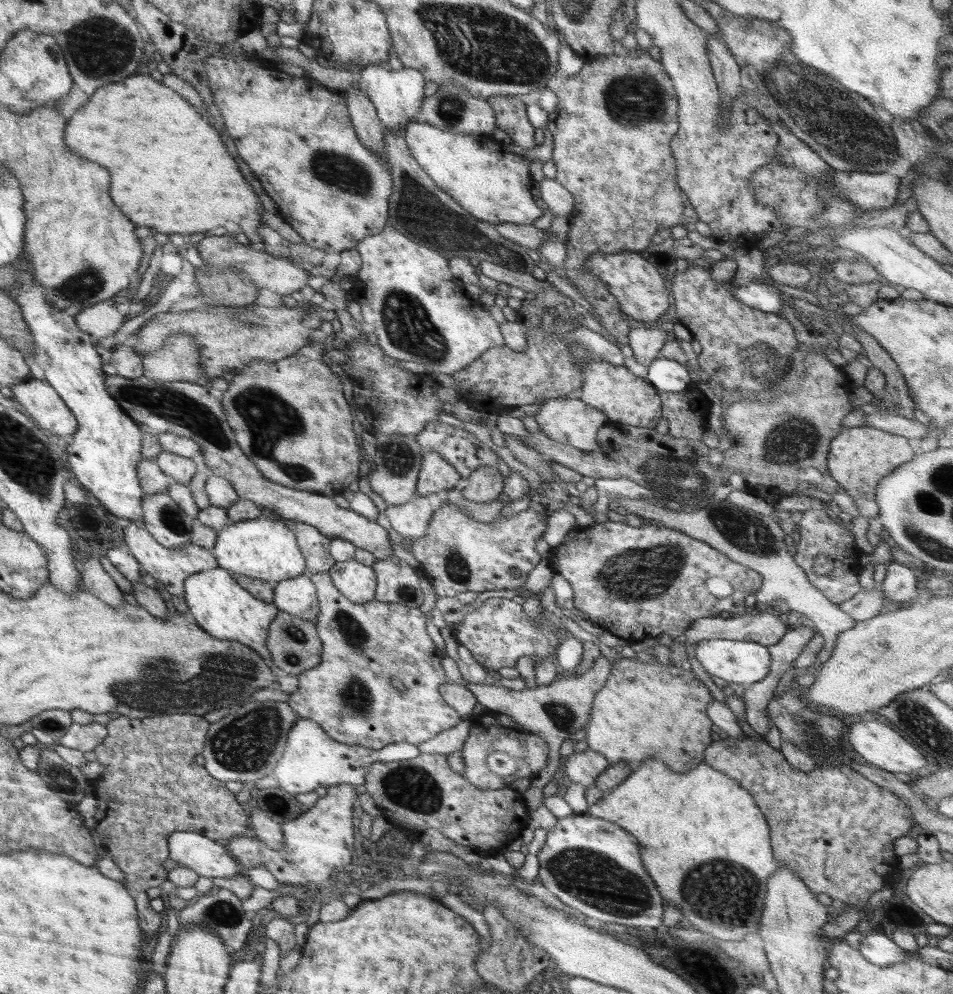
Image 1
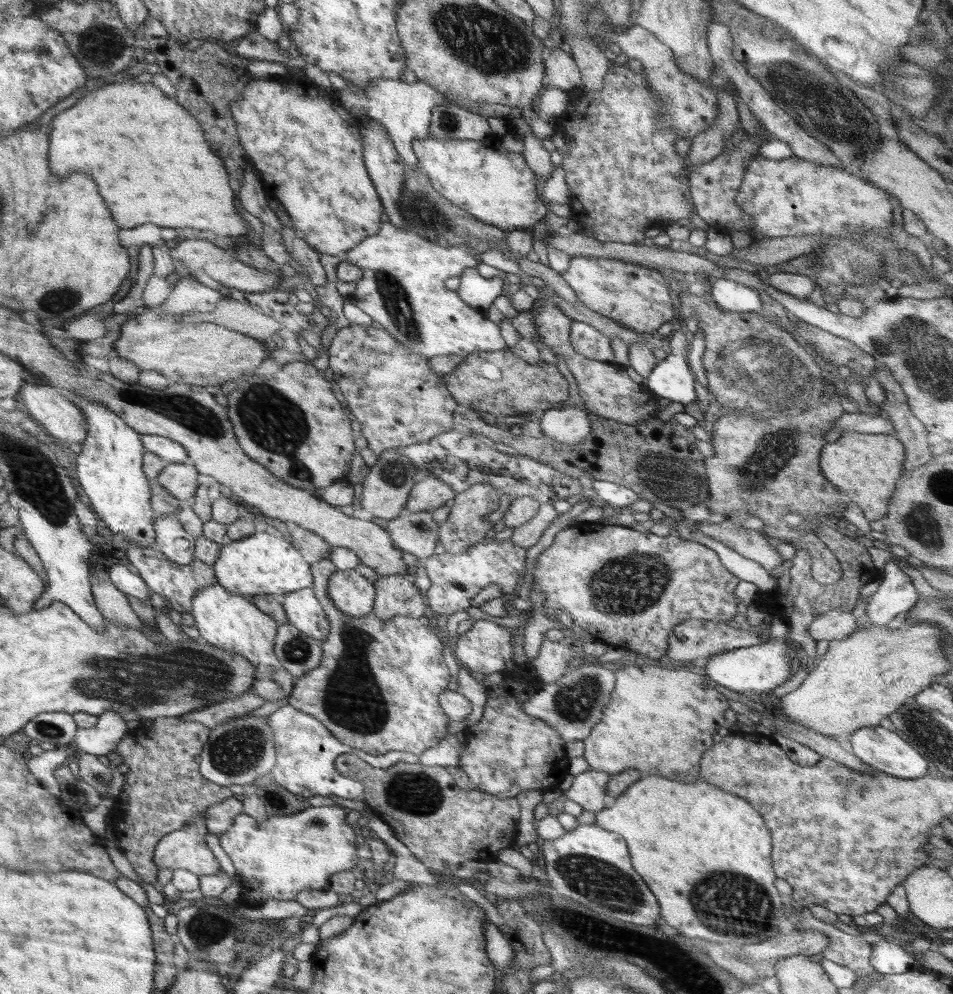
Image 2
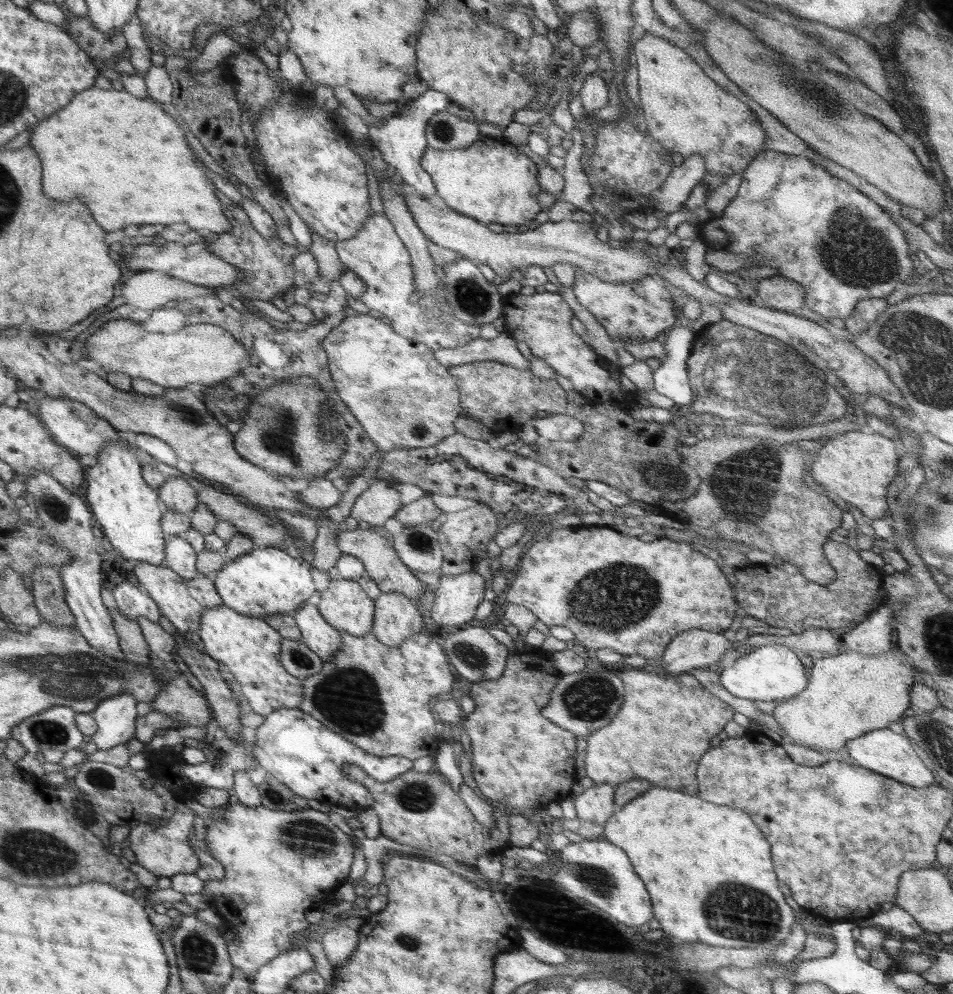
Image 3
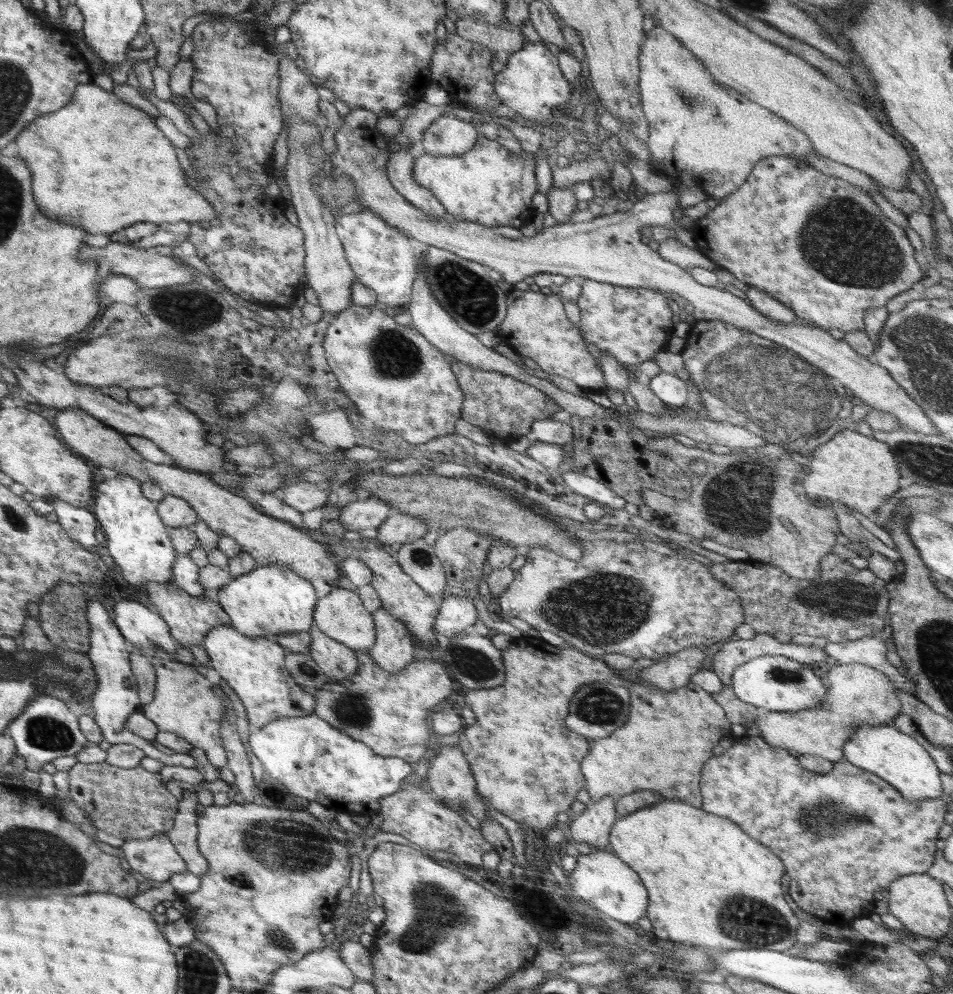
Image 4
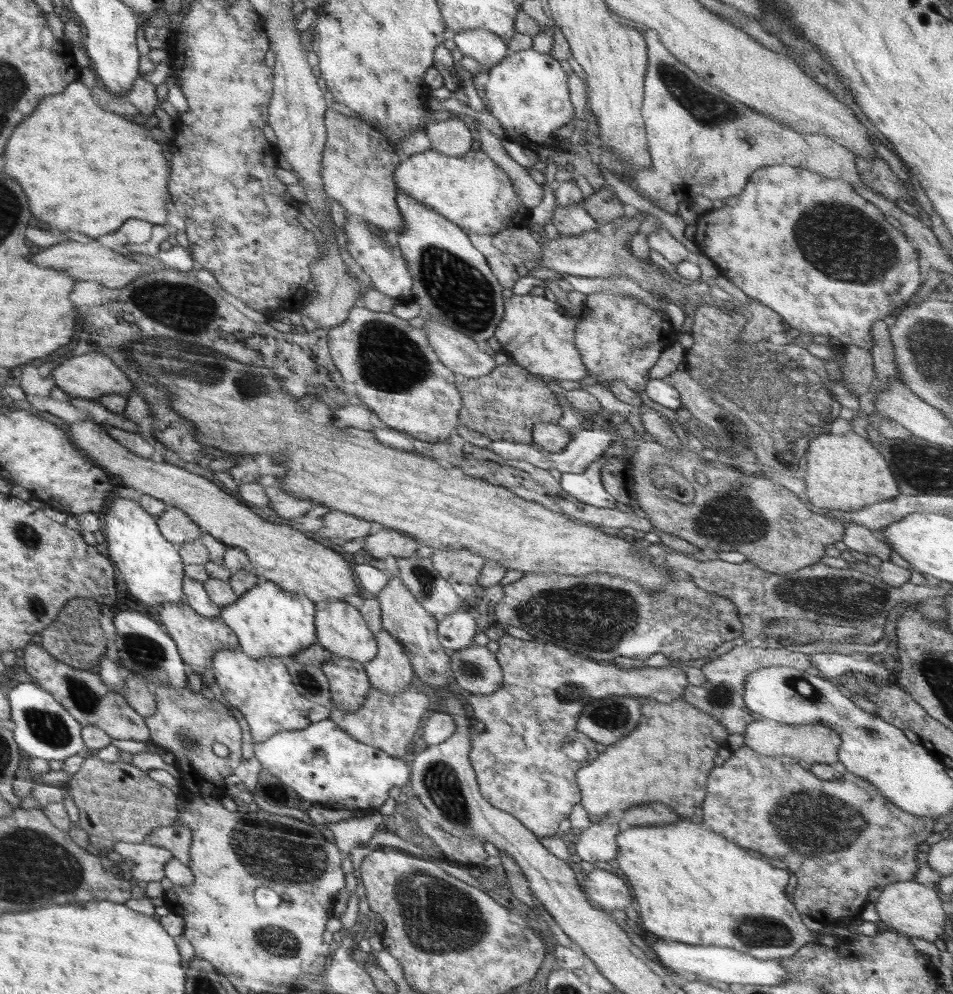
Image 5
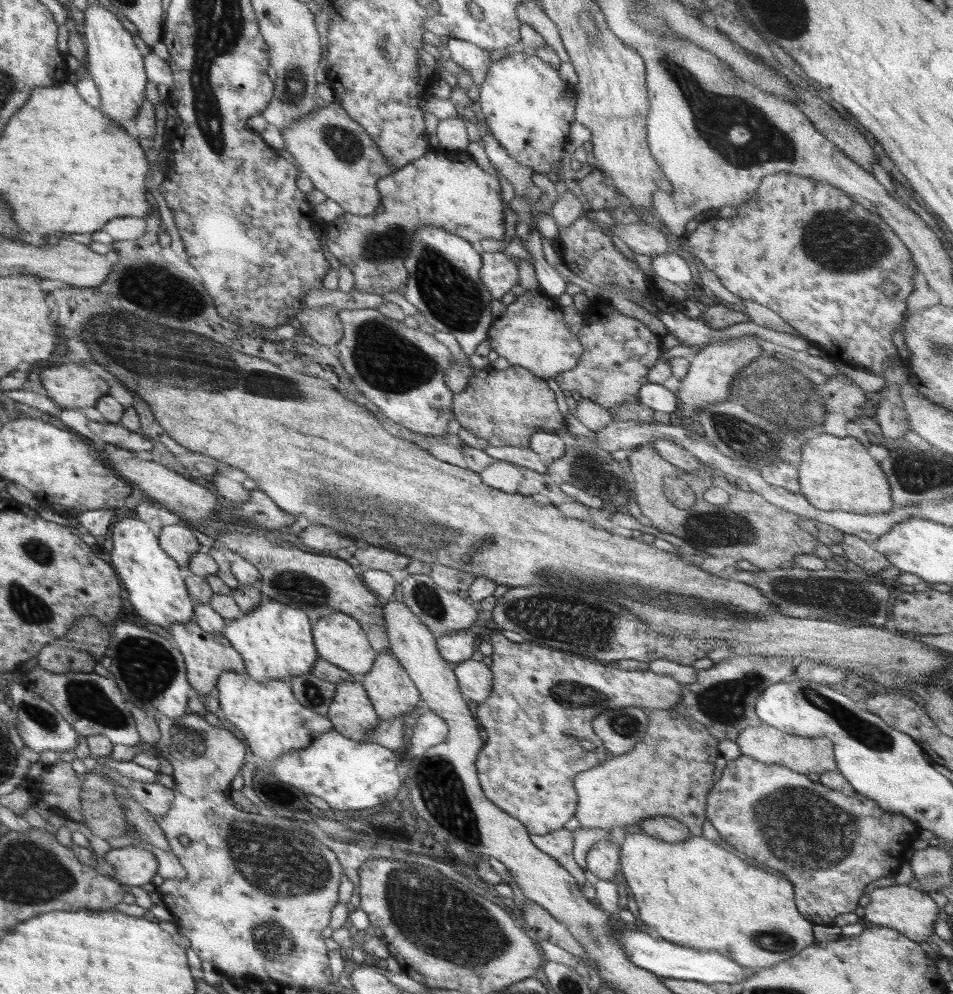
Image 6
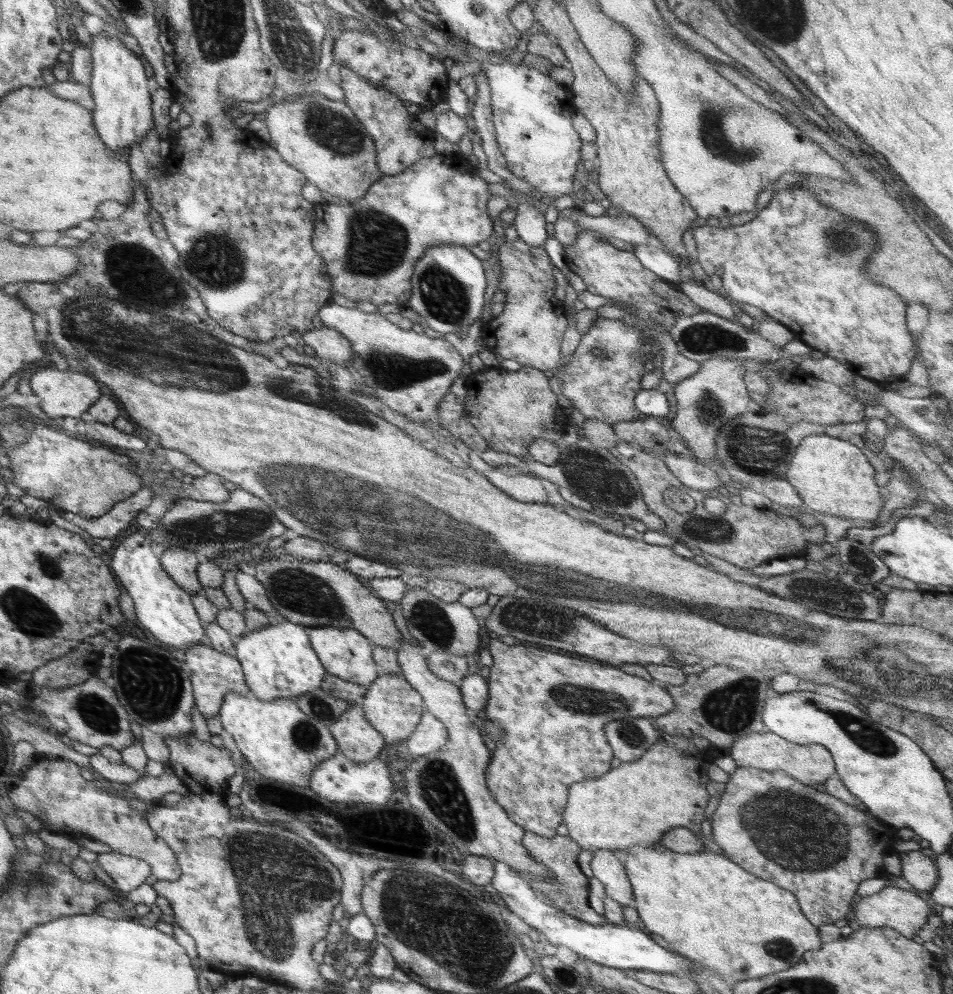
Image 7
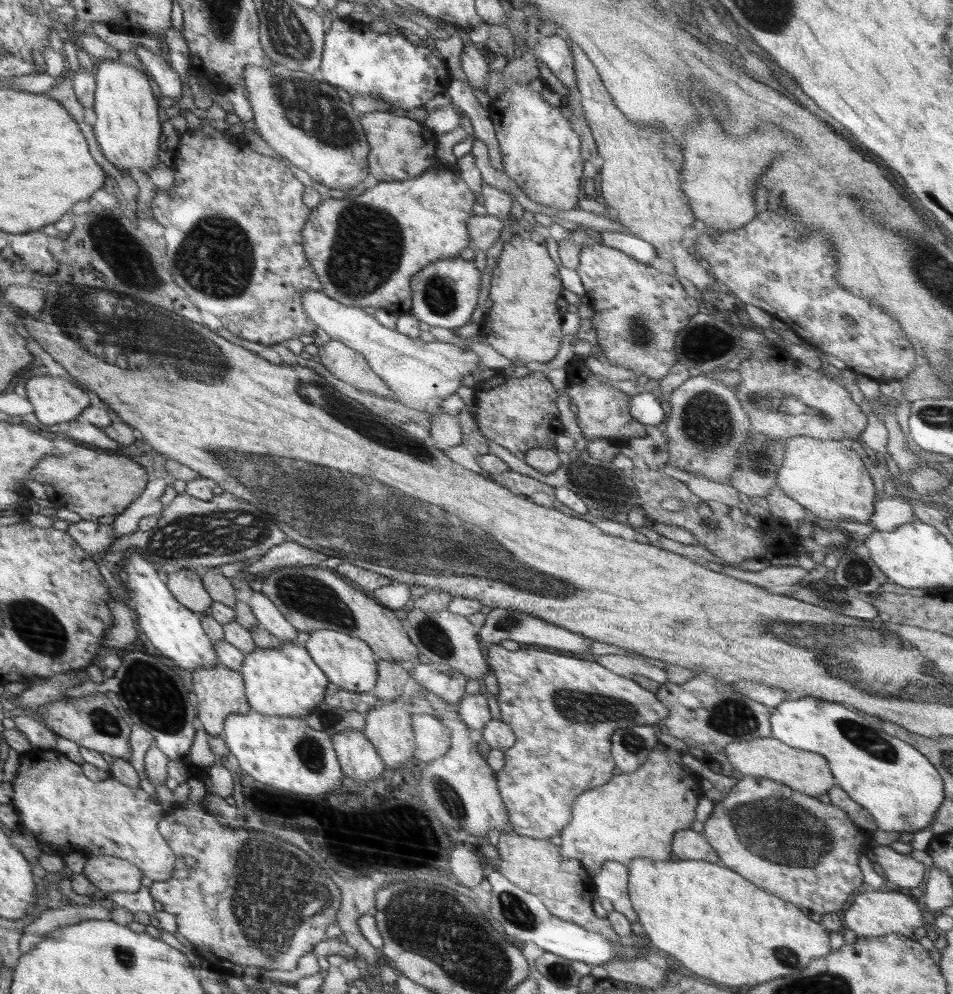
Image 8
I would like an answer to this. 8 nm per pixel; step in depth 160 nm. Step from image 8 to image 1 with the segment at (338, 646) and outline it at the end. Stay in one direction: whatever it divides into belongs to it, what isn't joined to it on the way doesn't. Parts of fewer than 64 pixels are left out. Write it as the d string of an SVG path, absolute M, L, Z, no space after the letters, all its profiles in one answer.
M355 559L335 561L330 575L335 587L354 604L364 604L375 598L377 576L372 567Z

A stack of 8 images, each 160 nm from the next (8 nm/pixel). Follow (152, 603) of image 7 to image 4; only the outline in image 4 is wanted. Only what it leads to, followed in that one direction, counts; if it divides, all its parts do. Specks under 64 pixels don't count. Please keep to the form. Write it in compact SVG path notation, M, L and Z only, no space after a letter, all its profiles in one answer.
M118 475L113 480L101 478L96 485L95 515L108 539L108 550L122 576L132 586L146 587L147 583L171 582L174 575L174 547L170 544L163 519L156 514L150 498L144 495L142 484L128 475Z

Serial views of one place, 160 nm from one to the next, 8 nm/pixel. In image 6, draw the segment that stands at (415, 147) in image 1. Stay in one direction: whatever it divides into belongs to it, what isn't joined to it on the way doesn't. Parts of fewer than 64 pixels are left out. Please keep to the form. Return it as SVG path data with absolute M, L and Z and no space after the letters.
M424 154L420 158L396 169L392 174L381 178L377 182L380 202L383 212L375 217L358 216L352 213L344 213L335 220L322 222L323 234L326 236L326 248L332 256L336 256L340 264L350 268L354 275L352 290L371 292L378 295L386 292L396 292L399 288L407 286L407 273L405 268L406 255L409 249L406 241L410 235L421 226L435 226L443 228L450 234L461 236L472 243L475 239L484 240L493 238L500 240L505 237L504 232L504 203L500 194L500 183L497 176L486 173L474 161L454 162L448 158L448 154Z

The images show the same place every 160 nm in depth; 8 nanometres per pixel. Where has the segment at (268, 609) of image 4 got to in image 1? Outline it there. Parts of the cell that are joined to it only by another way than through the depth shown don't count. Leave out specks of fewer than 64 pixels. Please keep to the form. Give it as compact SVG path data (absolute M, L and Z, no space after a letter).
M263 516L250 520L241 520L240 522L231 522L230 526L225 526L222 530L218 531L215 545L210 551L218 559L217 566L228 569L233 575L241 574L248 578L278 583L281 580L296 578L304 574L305 556L302 556L300 550L298 550L298 538L294 538L290 528L286 528L281 521L267 519Z

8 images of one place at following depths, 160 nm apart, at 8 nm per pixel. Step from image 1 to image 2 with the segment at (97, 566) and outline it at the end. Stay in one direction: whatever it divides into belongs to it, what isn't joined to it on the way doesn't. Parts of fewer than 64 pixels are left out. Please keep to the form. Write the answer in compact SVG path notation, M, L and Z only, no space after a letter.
M103 581L92 585L92 594L100 615L114 624L129 626L130 628L143 628L142 622L132 611L127 596L120 592L111 581Z

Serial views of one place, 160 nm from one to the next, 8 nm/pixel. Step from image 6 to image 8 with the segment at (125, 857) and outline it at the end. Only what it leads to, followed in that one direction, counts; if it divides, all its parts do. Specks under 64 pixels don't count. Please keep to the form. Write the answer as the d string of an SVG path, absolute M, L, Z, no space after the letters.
M114 856L88 858L83 873L96 887L98 896L108 896L108 893L116 892L137 892L144 877L138 865Z

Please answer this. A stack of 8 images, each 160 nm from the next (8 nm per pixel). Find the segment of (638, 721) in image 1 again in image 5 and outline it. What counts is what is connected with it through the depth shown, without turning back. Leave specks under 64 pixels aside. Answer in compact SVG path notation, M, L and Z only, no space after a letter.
M642 698L640 702L642 718L638 728L624 736L624 740L606 747L603 753L575 774L581 790L579 803L588 814L600 816L610 812L620 814L647 802L661 802L684 821L703 823L707 778L715 767L714 757L718 750L727 746L729 732L719 720L683 698L669 703Z

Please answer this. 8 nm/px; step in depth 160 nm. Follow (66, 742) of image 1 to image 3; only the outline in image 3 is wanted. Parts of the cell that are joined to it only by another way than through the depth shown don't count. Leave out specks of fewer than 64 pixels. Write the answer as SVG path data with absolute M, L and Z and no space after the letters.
M130 693L104 699L92 711L97 731L91 736L100 750L108 750L135 738L137 700Z

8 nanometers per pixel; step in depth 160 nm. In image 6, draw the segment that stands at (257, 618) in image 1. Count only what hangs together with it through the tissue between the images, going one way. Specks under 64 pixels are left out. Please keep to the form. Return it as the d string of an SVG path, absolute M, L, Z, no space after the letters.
M228 670L220 675L216 687L216 695L226 720L242 732L247 747L252 754L262 758L267 769L283 754L306 748L315 738L334 727L328 716L304 708L294 698L290 685L290 677L259 682L246 671L240 673Z

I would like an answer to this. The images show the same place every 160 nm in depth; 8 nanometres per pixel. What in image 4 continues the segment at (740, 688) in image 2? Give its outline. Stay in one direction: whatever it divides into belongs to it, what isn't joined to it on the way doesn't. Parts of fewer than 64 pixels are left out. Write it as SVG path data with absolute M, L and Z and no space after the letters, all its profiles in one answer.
M782 655L759 656L740 665L731 676L731 688L742 702L776 712L819 708L827 693L824 680L814 673L811 665Z

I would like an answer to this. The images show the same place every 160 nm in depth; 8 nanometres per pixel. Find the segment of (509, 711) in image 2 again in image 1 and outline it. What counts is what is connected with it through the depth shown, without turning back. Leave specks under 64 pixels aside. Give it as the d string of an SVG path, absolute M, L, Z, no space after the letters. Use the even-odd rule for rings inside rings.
M486 711L473 720L472 728L463 744L461 753L465 764L463 777L481 789L500 790L509 787L517 778L536 778L539 772L547 765L548 745L532 731L520 726L511 716L498 712ZM494 752L508 752L516 756L518 768L512 776L494 774L486 766L486 758Z

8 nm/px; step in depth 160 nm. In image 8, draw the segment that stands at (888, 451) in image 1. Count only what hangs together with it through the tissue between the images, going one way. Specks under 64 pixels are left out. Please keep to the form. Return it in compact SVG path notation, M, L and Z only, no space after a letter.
M810 436L787 439L783 461L777 470L777 487L804 508L828 520L869 523L875 511L874 482L860 456L838 440Z

